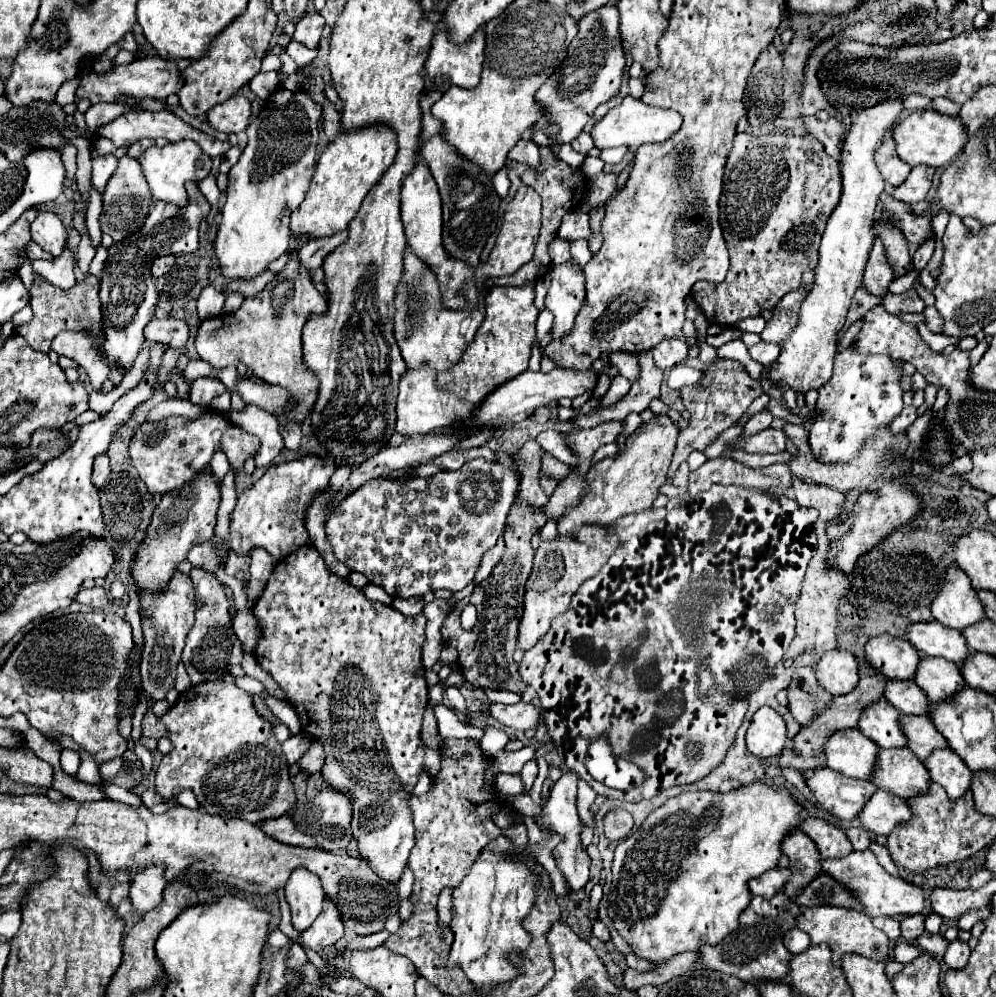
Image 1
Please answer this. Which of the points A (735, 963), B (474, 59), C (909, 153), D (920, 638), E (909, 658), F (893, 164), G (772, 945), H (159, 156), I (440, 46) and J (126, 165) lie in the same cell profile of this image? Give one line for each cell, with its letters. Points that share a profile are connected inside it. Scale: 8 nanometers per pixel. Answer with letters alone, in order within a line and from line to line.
A G
B I
C
D
E
F
H
J

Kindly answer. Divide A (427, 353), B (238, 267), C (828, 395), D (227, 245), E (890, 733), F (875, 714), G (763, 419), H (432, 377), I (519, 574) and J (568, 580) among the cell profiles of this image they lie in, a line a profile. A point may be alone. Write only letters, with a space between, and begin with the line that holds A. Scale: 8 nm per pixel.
A
B D
C
E F
G
H
I
J

